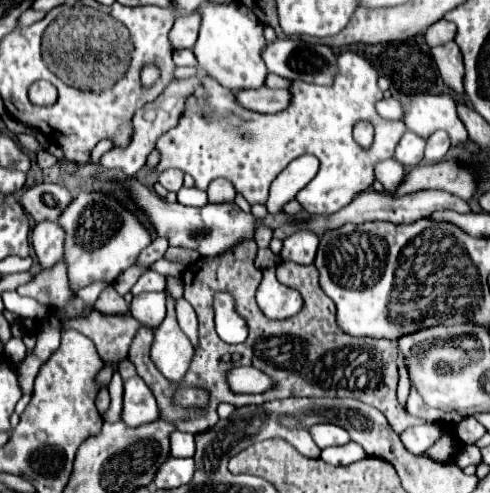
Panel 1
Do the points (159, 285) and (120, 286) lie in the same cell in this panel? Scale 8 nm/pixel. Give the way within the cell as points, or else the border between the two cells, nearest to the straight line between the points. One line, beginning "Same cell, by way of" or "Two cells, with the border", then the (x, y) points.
Two cells, with the border (130, 292), (131, 288), (133, 288), (133, 286), (137, 283), (137, 280), (139, 280), (139, 278), (149, 269)

